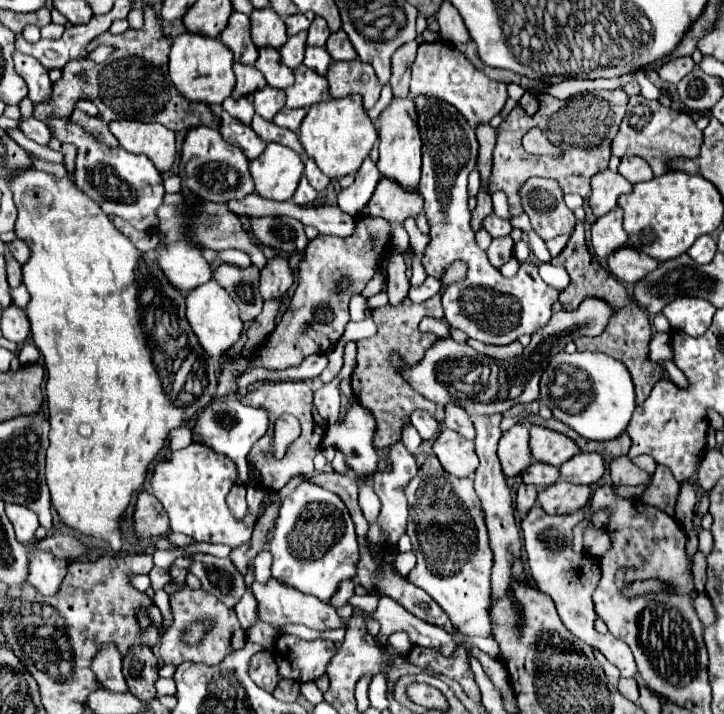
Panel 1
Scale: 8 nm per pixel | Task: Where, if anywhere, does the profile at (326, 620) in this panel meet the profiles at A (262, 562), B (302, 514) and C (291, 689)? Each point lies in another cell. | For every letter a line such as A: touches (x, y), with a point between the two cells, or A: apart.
A: touches (263, 582)
B: touches (299, 589)
C: apart

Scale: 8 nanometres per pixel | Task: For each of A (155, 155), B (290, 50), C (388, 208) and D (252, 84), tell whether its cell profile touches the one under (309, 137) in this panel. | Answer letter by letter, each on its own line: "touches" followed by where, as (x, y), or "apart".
A: apart
B: apart
C: apart
D: apart

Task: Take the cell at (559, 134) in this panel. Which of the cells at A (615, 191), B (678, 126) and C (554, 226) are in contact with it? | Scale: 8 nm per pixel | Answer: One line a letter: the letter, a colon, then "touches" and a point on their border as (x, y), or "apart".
A: touches (592, 177)
B: touches (619, 126)
C: touches (537, 176)

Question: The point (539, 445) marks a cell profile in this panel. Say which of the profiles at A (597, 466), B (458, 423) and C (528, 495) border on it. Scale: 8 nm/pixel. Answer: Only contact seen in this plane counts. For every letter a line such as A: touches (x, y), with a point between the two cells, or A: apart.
A: touches (570, 458)
B: apart
C: apart

